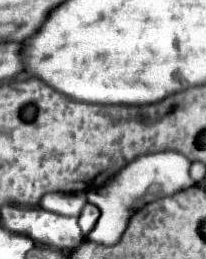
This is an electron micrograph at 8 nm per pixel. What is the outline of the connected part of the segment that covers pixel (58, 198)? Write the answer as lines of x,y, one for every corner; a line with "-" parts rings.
85,192
45,196
45,208
59,212
59,214
79,214
83,210
83,206
85,206

